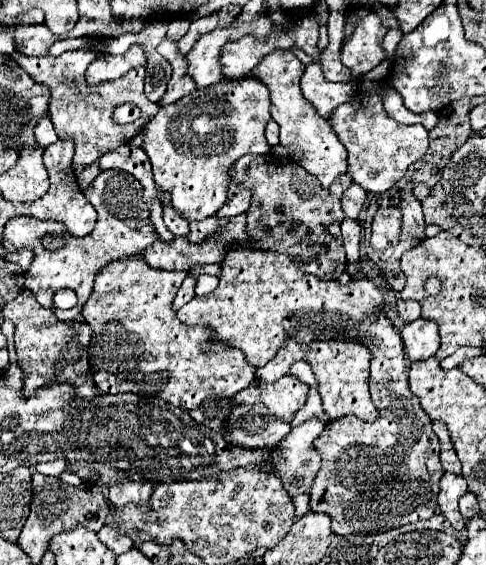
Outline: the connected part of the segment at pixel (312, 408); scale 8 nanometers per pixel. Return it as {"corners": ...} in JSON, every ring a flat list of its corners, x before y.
{"corners":[[315,389,309,391,305,405,297,411,297,415,295,415,295,419,291,423,293,423,293,427,297,427,299,423,309,420,312,417,318,418,324,423,329,421,328,415,323,409,321,397]]}

